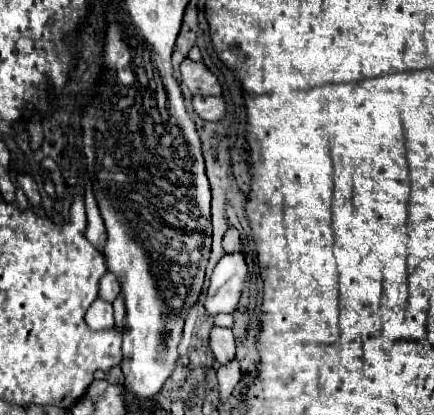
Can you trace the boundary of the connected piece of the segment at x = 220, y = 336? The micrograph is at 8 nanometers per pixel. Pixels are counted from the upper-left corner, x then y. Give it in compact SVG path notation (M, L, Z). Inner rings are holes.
M213 328L209 334L209 348L219 364L235 358L235 336L229 328Z

